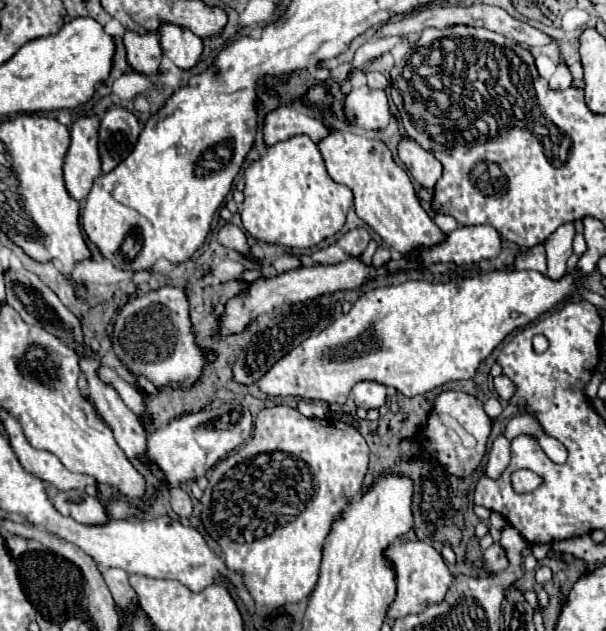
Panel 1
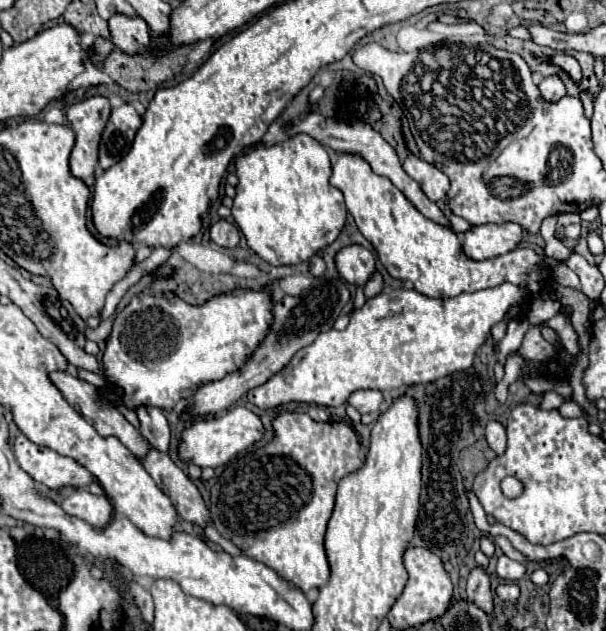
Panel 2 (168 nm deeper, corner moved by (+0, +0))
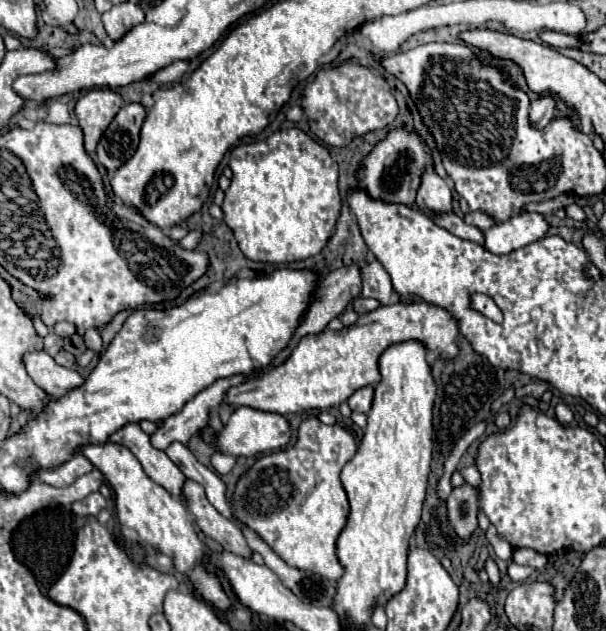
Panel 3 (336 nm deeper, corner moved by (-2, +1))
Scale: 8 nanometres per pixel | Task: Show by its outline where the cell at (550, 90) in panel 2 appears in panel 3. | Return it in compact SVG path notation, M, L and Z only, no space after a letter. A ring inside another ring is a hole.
M537 97L535 101L531 101L531 113L529 113L529 121L533 129L543 129L551 117L553 117L553 97Z

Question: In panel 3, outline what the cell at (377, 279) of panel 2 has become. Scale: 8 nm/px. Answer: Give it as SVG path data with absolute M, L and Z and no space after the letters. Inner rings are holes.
M363 297L353 299L353 311L357 311L359 315L365 315L377 307L379 307L379 301L375 301L375 299L363 299Z

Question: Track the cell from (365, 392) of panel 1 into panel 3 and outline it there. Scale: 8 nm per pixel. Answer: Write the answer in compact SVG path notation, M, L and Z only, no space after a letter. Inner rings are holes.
M361 387L347 399L351 411L359 413L367 413L371 409L371 401L373 401L373 387Z

